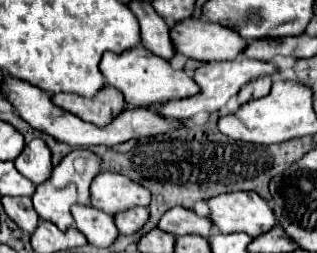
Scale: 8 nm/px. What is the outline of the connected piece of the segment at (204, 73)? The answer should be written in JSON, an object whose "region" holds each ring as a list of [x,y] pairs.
{"region":[[[231,59],[231,61],[211,61],[211,63],[205,63],[201,65],[199,69],[195,69],[193,73],[193,81],[199,85],[199,93],[197,95],[191,95],[187,99],[173,99],[171,103],[157,103],[153,107],[149,107],[151,111],[155,111],[157,115],[165,117],[165,119],[189,119],[193,117],[195,113],[199,111],[217,111],[221,109],[229,97],[237,95],[239,89],[249,81],[249,79],[255,79],[255,77],[261,77],[261,75],[271,75],[275,73],[275,67],[271,63],[261,63],[261,61],[253,61],[253,59]]]}

